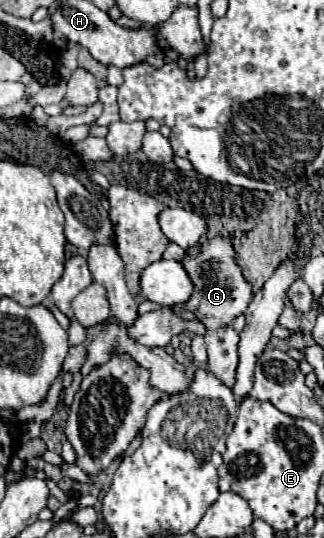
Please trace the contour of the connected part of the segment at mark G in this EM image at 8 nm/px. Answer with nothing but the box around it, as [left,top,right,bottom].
[181,235,253,385]

